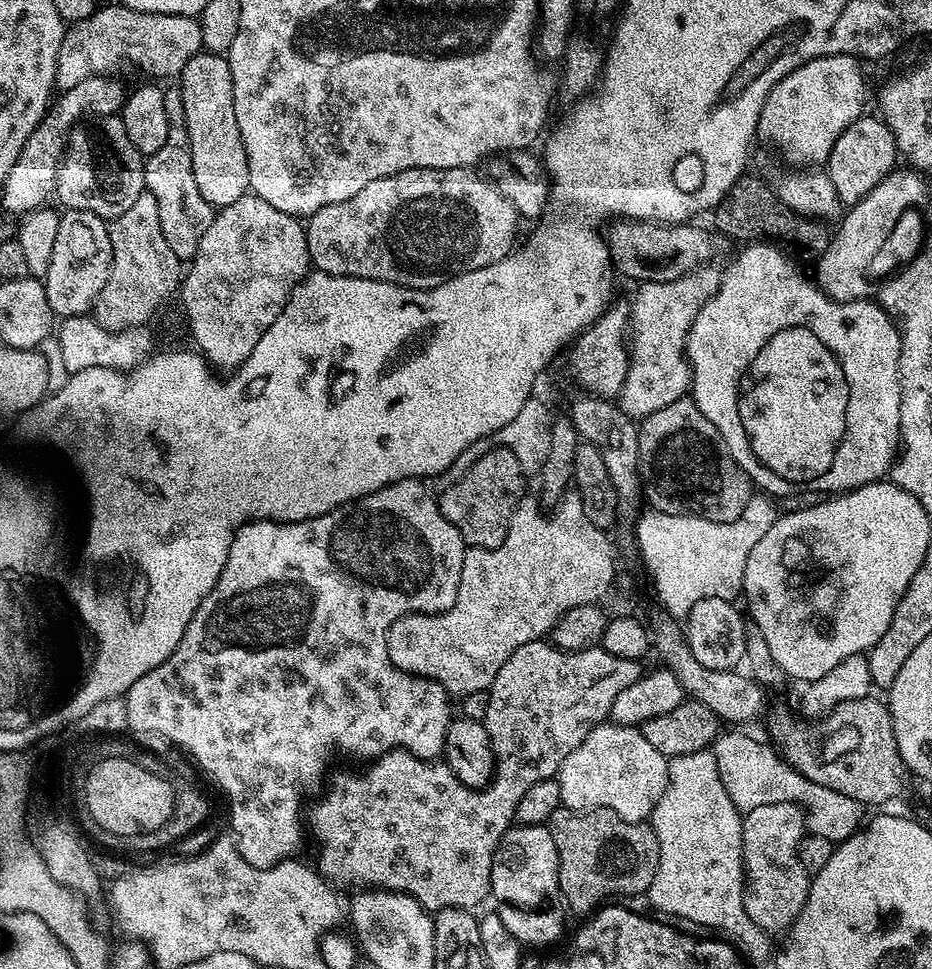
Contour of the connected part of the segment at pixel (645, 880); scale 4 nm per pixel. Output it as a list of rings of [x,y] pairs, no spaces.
[[[561,807],[546,825],[558,850],[560,895],[567,907],[587,917],[615,896],[647,893],[659,864],[659,842],[647,823],[626,822],[608,808],[574,812]]]

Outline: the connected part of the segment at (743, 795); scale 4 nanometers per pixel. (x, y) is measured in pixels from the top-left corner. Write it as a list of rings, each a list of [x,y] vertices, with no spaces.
[[[744,730],[721,731],[710,751],[717,760],[718,774],[721,775],[726,793],[741,813],[754,810],[754,806],[774,806],[774,802],[799,804],[806,809],[807,831],[824,840],[832,840],[833,845],[849,840],[865,823],[865,805],[859,804],[854,798],[846,798],[846,794],[838,794],[838,790],[810,782],[810,778],[785,764],[783,756],[771,743],[763,744],[747,736]]]

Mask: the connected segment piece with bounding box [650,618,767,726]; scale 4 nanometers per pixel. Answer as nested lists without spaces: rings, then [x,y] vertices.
[[[663,619],[651,625],[650,640],[654,652],[664,659],[661,660],[663,667],[669,668],[678,678],[685,697],[702,702],[702,706],[710,706],[718,719],[727,723],[729,720],[732,726],[744,726],[747,720],[758,719],[766,704],[765,689],[750,678],[742,678],[735,670],[710,670],[710,666],[702,666],[702,662],[694,658],[694,650],[690,650],[685,629],[675,619]]]

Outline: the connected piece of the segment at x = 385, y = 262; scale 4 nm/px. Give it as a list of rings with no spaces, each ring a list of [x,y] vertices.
[[[415,168],[402,170],[398,174],[390,174],[386,178],[378,178],[369,182],[354,198],[346,202],[334,202],[322,206],[313,216],[307,217],[308,253],[312,259],[312,268],[318,272],[328,272],[332,276],[357,276],[367,280],[381,280],[397,284],[403,288],[436,288],[442,282],[454,278],[458,274],[466,274],[470,270],[482,270],[482,266],[490,266],[513,251],[512,242],[516,238],[518,217],[514,206],[496,189],[495,184],[480,176],[472,168]]]

